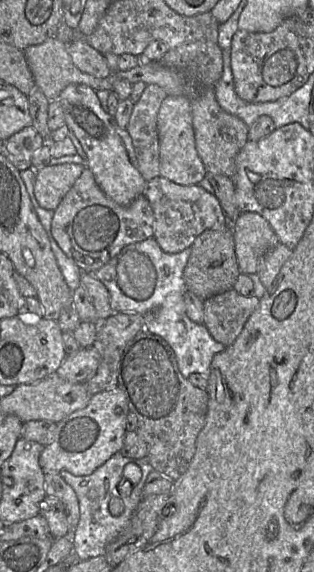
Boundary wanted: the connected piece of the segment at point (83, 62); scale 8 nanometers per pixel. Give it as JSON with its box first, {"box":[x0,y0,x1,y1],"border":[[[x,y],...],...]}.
{"box":[67,39,112,78],"border":[[[75,39],[67,47],[74,65],[80,71],[98,78],[108,77],[112,73],[105,55],[89,45],[84,39]]]}

